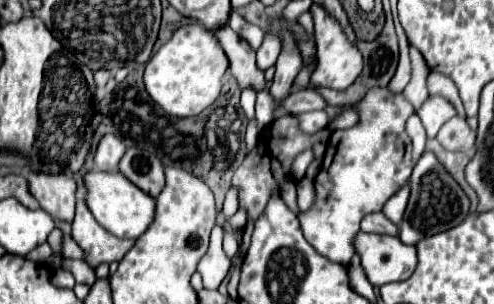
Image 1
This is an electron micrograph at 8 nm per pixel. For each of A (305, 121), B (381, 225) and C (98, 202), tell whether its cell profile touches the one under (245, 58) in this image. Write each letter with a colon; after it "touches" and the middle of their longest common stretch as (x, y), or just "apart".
A: apart
B: apart
C: apart

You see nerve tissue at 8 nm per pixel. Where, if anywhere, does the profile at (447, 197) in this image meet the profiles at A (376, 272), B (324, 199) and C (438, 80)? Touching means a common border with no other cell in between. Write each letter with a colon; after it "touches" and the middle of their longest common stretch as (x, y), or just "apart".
A: touches (404, 242)
B: touches (411, 172)
C: apart

